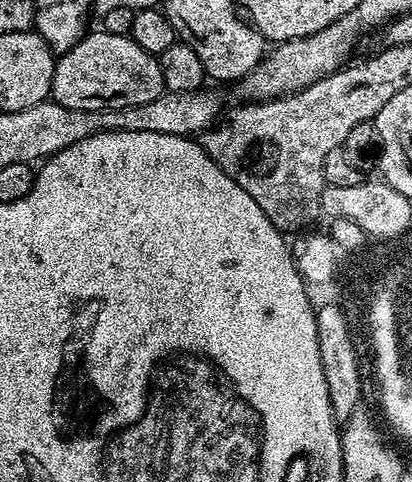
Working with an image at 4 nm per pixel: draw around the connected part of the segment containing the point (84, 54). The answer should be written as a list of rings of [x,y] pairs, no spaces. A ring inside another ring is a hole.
[[[88,32],[69,51],[58,54],[50,100],[77,111],[101,111],[153,103],[165,92],[158,56],[141,47],[130,35]]]

